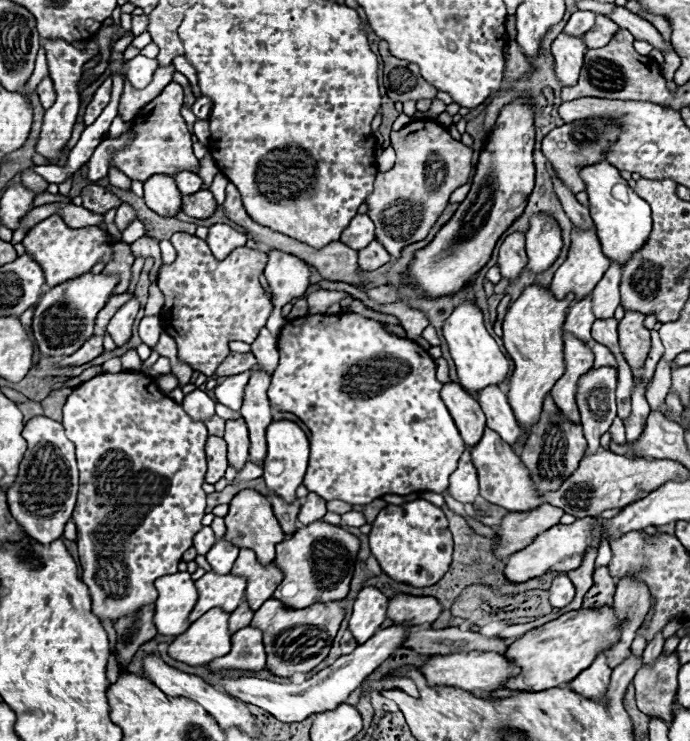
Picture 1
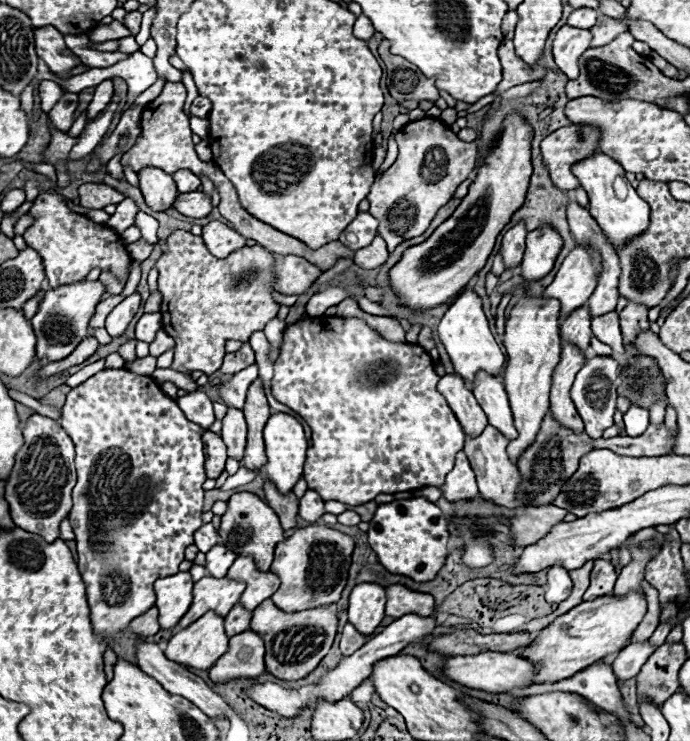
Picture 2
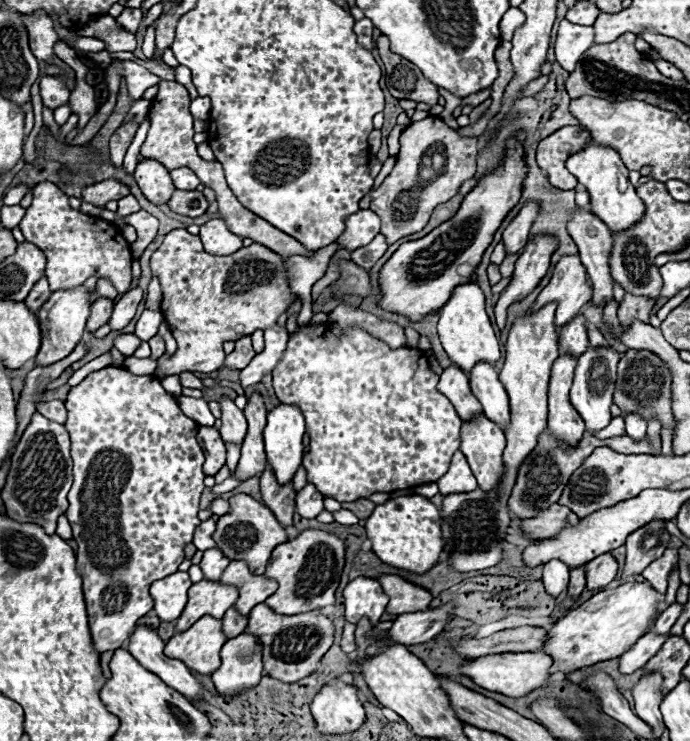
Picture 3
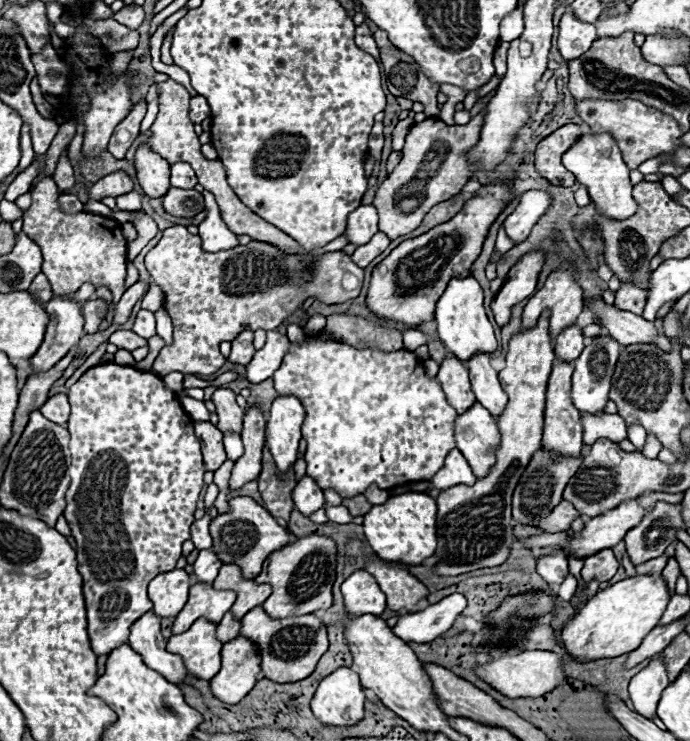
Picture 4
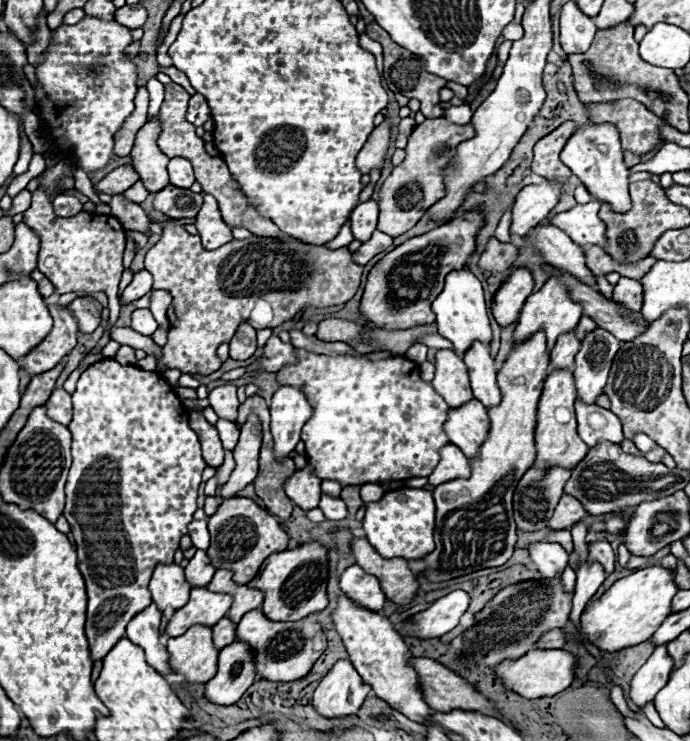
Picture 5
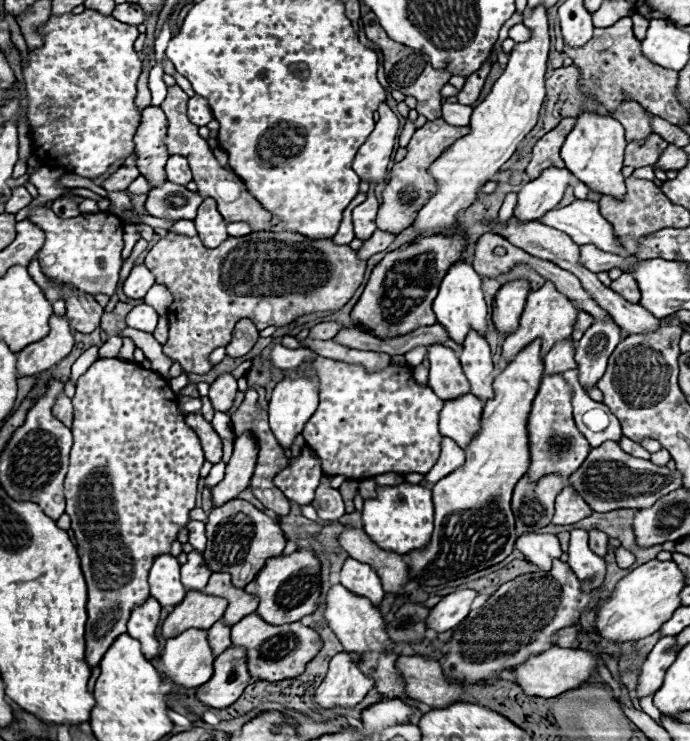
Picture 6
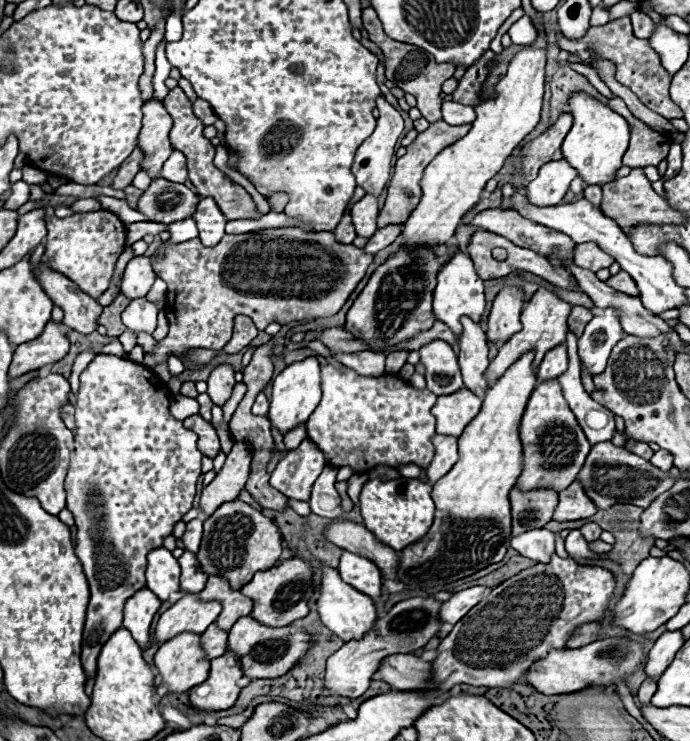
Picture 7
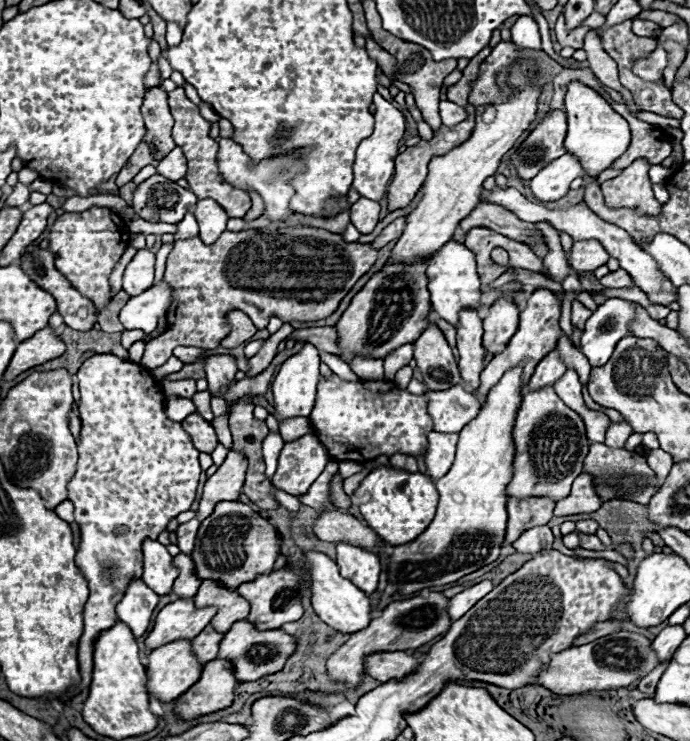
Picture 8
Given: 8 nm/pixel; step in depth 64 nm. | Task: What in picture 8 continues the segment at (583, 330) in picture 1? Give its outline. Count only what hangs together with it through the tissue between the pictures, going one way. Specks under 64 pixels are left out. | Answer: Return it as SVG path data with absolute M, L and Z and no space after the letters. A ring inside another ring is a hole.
M552 350L544 360L540 360L540 364L536 366L532 378L530 378L530 384L528 388L530 390L538 390L542 386L550 386L554 384L562 374L566 372L566 366L564 366L564 360L560 358L558 350Z

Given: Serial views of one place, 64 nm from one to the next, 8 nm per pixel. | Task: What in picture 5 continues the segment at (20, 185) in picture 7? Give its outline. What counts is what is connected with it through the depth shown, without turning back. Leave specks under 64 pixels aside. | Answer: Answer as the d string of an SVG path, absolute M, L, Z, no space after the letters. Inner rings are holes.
M22 190L20 192L20 196L16 196L14 200L12 200L12 214L20 214L20 212L24 212L28 206L30 206L30 198L32 198L32 194L28 192L28 190Z

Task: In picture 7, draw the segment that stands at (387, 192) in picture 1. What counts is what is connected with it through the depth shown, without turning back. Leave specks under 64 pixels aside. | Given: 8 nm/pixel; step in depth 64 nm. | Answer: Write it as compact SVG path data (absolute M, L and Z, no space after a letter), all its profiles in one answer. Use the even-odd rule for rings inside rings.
M440 120L436 124L432 122L424 132L418 132L416 140L408 146L408 152L396 160L394 174L386 186L386 202L384 202L380 216L378 216L378 228L392 226L392 224L404 224L408 220L408 214L412 214L412 210L420 204L420 198L422 198L422 182L420 180L422 180L424 168L432 162L432 158L436 158L436 154L440 150L444 150L452 142L464 138L468 134L468 130L470 130L470 124L450 126L444 120Z

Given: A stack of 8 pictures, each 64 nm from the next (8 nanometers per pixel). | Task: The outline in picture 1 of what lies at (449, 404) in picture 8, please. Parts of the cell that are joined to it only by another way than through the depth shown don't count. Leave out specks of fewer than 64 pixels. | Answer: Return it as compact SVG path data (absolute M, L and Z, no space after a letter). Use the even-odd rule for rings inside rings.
M486 428L482 440L470 450L472 462L478 470L480 480L480 496L496 506L506 508L508 512L530 512L536 506L544 504L544 498L536 494L536 486L532 486L532 478L528 474L528 468L520 462L520 456L506 444L502 438Z

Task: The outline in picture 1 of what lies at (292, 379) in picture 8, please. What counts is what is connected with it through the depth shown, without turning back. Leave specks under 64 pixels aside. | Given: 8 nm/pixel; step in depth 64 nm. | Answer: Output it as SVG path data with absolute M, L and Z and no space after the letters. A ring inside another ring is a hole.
M280 420L280 422L272 422L268 426L266 438L268 438L268 454L264 458L264 480L272 494L276 494L284 502L292 504L296 500L296 490L302 484L302 478L306 474L306 464L308 464L306 434L300 430L298 424L290 422L290 420Z

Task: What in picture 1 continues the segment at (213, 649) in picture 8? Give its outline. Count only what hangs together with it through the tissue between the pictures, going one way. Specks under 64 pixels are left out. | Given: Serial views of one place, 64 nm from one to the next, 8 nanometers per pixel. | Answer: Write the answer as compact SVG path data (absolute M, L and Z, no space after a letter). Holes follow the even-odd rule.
M244 600L232 614L230 614L230 632L234 634L236 630L240 630L240 628L246 628L246 626L250 626L250 622L252 622L252 616L254 616L254 612L250 610L250 606L248 606L248 602Z

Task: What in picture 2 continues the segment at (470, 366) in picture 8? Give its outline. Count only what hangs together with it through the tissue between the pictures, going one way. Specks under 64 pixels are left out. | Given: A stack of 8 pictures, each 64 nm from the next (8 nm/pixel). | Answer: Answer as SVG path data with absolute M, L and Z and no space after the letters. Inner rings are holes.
M480 372L476 376L476 382L472 384L472 392L482 410L486 412L488 424L496 426L496 430L500 430L500 434L504 434L508 440L516 438L516 428L512 422L512 412L502 380Z

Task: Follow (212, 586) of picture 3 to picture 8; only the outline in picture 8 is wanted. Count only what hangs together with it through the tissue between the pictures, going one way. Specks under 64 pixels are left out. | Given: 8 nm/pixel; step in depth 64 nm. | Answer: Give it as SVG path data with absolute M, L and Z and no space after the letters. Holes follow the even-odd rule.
M180 598L170 602L156 616L152 632L146 636L146 646L150 650L174 642L176 638L196 638L216 616L216 608L196 608L192 598Z

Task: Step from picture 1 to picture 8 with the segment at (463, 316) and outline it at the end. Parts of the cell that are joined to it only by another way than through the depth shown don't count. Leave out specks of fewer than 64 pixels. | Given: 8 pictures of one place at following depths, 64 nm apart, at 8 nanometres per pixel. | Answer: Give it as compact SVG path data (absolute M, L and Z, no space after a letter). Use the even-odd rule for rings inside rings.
M446 242L438 252L432 254L432 258L428 260L428 290L430 290L430 300L432 300L432 310L444 318L446 322L452 322L452 326L456 326L456 318L460 314L460 310L472 308L478 310L480 306L480 296L482 296L482 284L480 278L476 274L476 260L474 254L460 242Z

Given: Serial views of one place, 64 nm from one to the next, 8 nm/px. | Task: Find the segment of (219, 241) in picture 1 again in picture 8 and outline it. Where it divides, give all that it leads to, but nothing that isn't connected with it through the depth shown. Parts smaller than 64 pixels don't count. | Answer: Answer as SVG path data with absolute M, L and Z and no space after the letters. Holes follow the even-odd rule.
M212 198L198 200L198 204L194 208L194 216L198 220L200 240L204 244L214 244L216 238L220 238L220 234L226 230L228 216L220 208L220 204L216 204Z

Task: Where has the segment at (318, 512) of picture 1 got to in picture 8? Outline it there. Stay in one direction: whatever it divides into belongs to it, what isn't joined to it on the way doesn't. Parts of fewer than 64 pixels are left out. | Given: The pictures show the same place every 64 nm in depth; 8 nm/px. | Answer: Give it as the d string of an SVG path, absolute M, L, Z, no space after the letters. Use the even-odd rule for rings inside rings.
M306 434L296 442L284 444L272 484L292 496L302 496L322 474L328 462L330 456L326 448L318 442L314 434Z

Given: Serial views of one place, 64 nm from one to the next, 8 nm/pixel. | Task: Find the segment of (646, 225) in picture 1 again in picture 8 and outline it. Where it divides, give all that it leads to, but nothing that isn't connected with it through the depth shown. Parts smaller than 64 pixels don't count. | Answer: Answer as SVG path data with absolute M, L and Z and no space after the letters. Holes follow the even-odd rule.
M570 82L566 92L566 114L568 114L568 134L564 140L564 148L584 166L584 172L592 178L598 178L604 170L608 170L614 160L618 160L630 142L628 122L612 110L612 106L594 90L580 82Z

